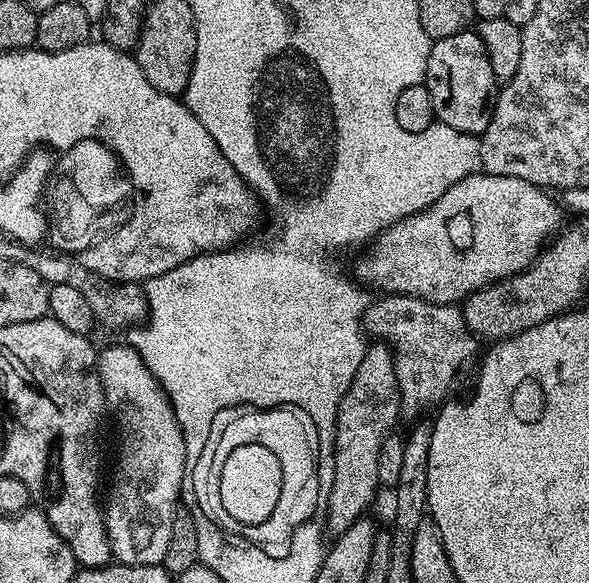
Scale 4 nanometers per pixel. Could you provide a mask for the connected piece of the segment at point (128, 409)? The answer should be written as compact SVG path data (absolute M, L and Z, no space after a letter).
M130 343L111 344L104 352L102 349L97 356L97 367L106 407L115 411L115 420L119 423L119 461L115 464L115 477L111 480L107 500L105 496L103 514L111 555L121 564L162 564L169 546L169 530L177 511L176 505L171 504L178 502L179 487L182 484L184 487L189 472L185 438L165 390Z

